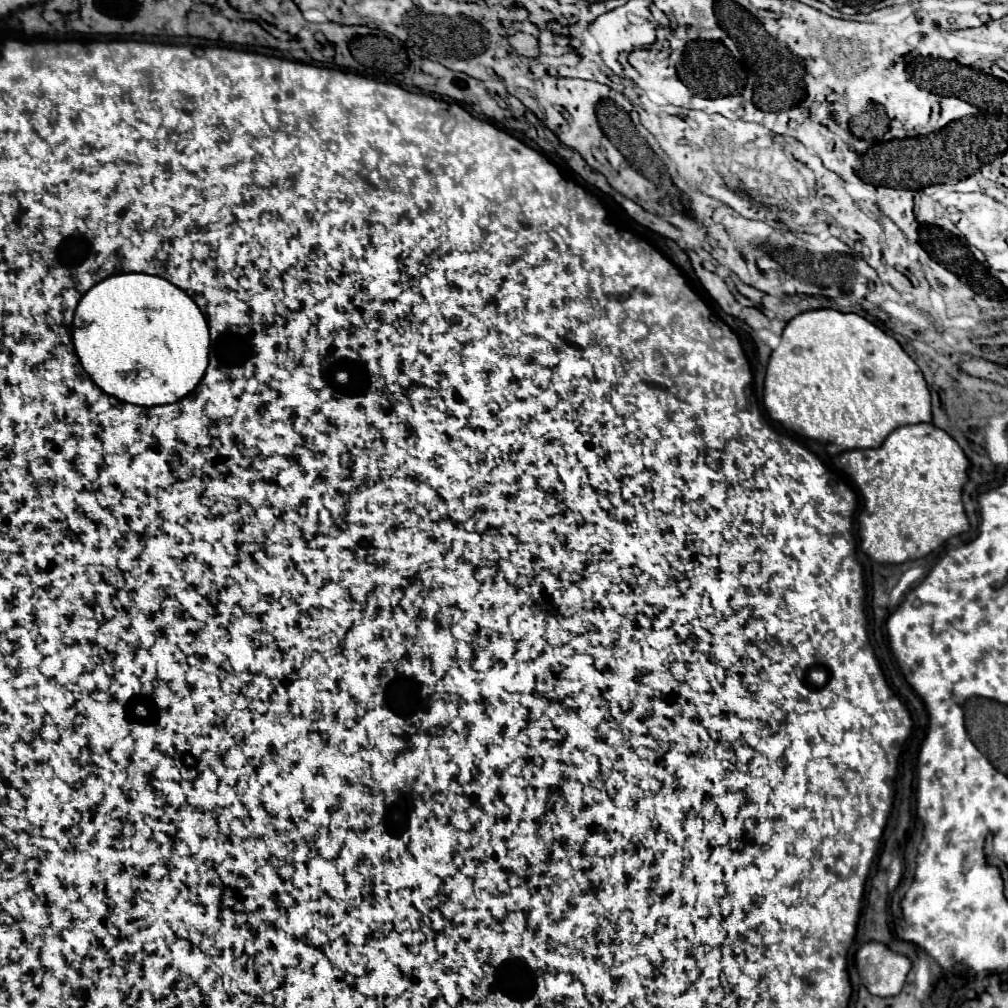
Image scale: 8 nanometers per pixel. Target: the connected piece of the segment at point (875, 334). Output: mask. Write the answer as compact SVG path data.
M831 308L803 312L785 326L781 344L769 358L763 404L769 416L775 422L781 422L787 430L805 438L835 444L841 450L879 448L895 428L931 422L931 394L927 382L919 366L899 342L863 316L843 314Z

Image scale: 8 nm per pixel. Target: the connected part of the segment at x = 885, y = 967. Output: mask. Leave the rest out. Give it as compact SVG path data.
M867 942L855 954L855 964L863 986L881 998L897 996L905 984L911 960L891 952L885 944Z

